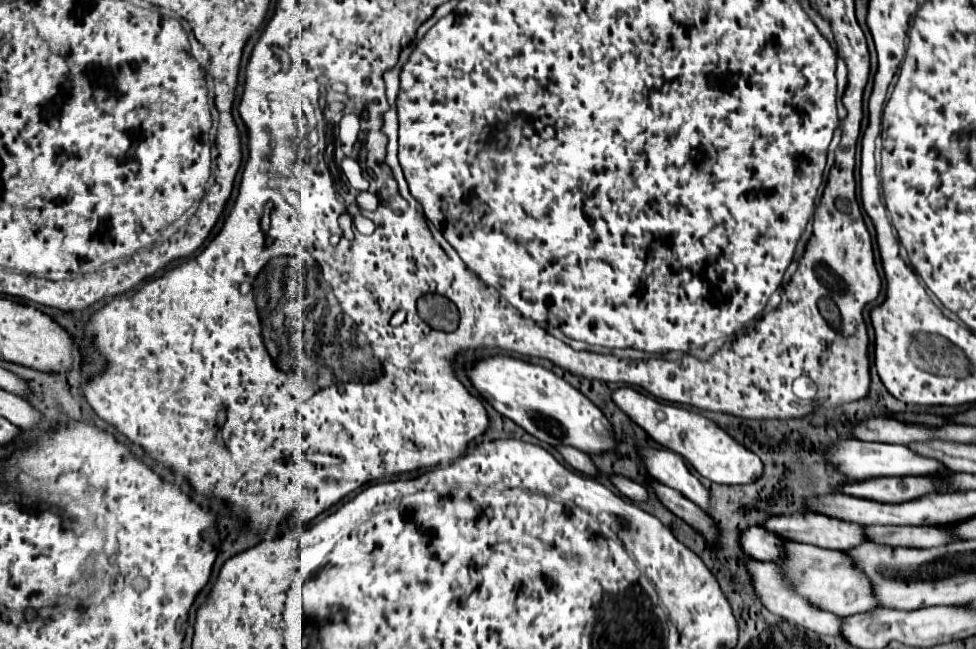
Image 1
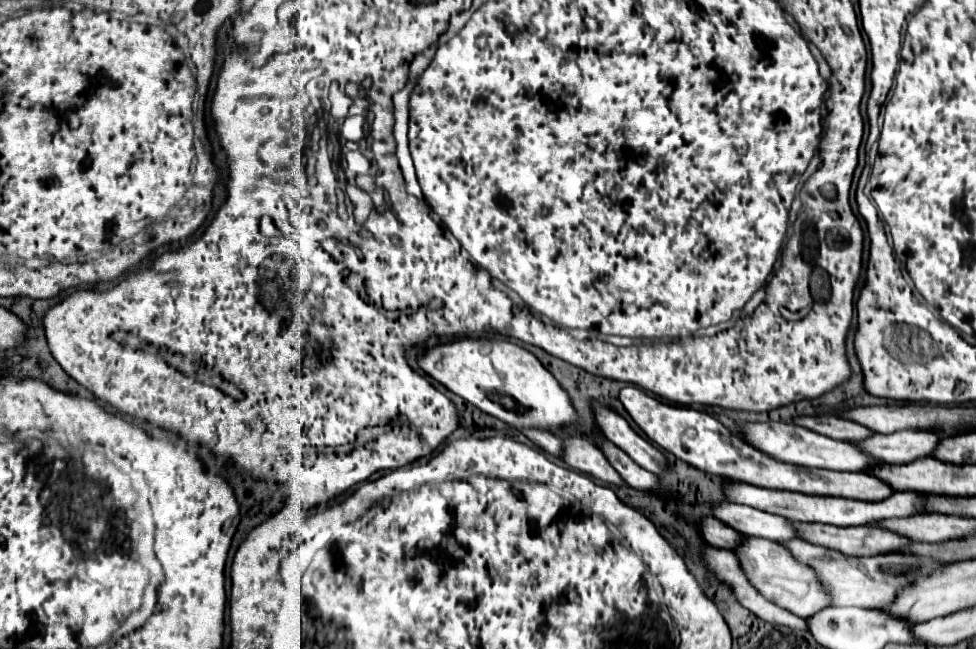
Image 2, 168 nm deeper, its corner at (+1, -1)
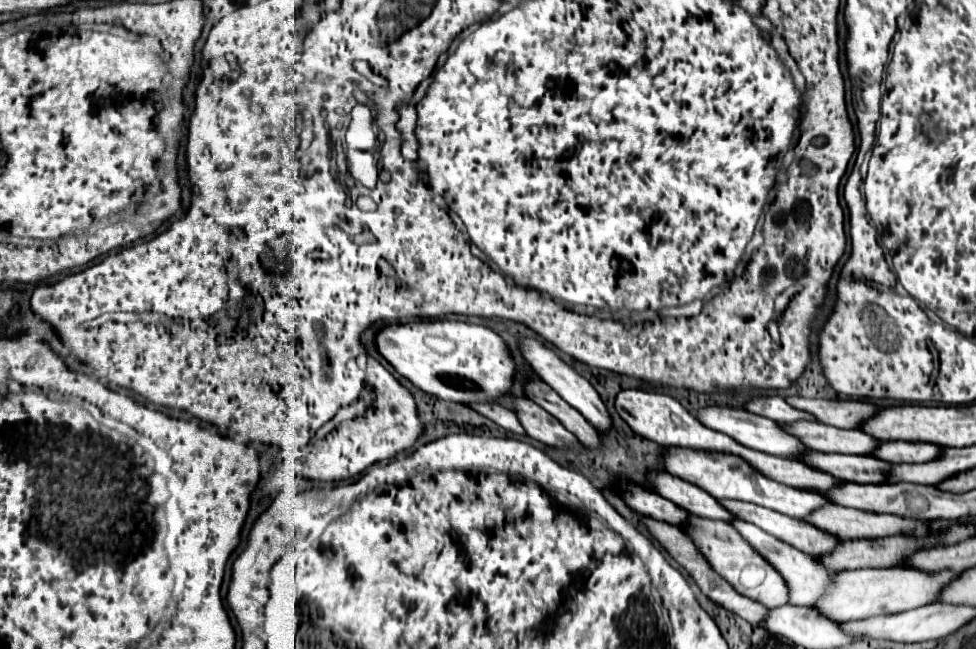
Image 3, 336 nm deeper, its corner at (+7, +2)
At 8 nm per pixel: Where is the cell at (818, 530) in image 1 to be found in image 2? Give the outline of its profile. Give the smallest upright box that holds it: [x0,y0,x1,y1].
[712,502,796,542]

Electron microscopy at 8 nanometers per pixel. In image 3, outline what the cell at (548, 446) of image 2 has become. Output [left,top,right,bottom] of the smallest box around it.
[470,403,526,435]

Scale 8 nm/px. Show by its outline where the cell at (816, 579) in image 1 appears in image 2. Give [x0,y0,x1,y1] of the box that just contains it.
[734,538,830,618]

